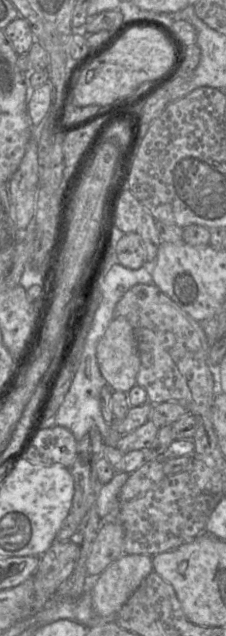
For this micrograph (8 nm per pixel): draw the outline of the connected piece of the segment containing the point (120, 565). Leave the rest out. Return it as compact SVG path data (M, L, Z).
M123 554L91 583L93 610L102 618L113 618L152 571L151 556Z

